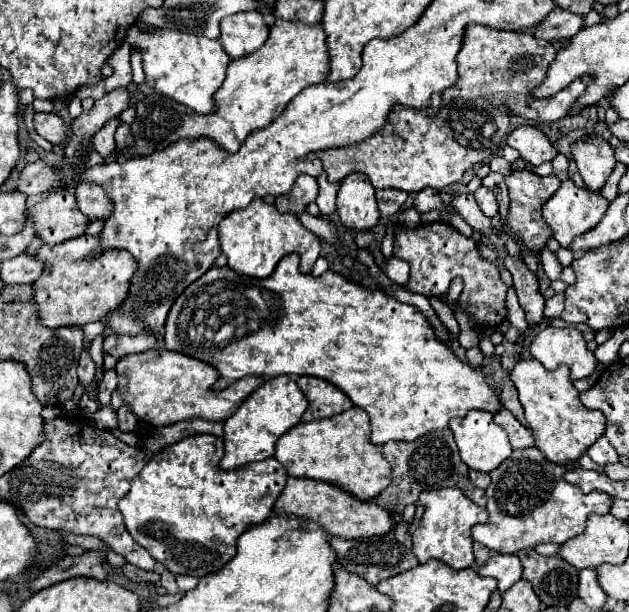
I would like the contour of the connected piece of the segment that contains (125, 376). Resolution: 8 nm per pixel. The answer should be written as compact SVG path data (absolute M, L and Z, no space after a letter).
M148 349L142 353L126 355L116 365L118 371L118 389L122 393L122 401L130 405L130 409L140 417L154 425L170 425L182 419L202 417L208 421L224 421L228 419L238 405L264 385L266 377L248 375L226 387L224 391L214 391L212 385L218 381L220 373L214 365L208 365L200 359L186 357L182 353L174 353L168 349Z

